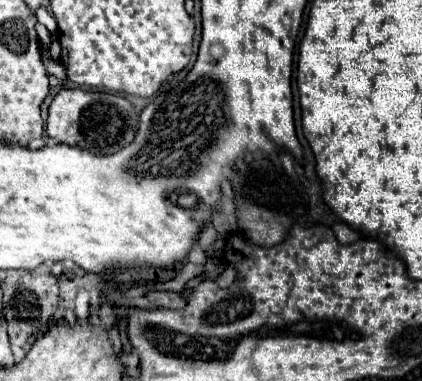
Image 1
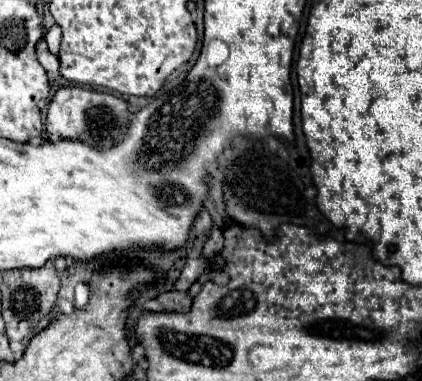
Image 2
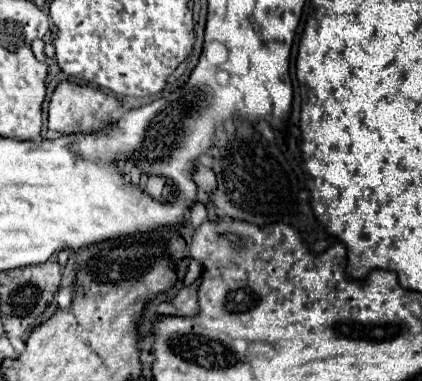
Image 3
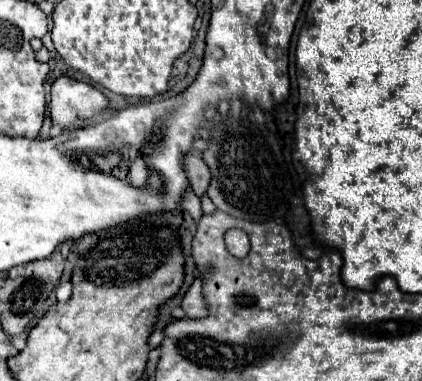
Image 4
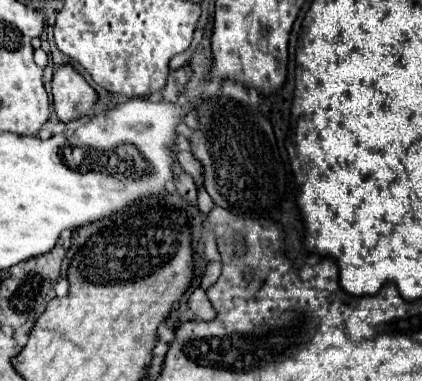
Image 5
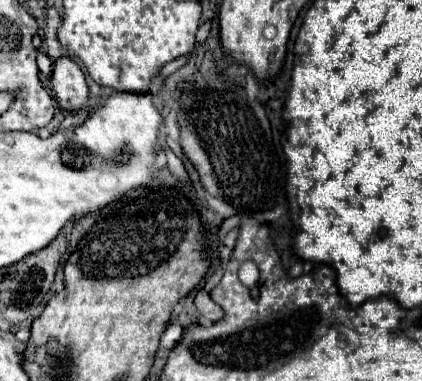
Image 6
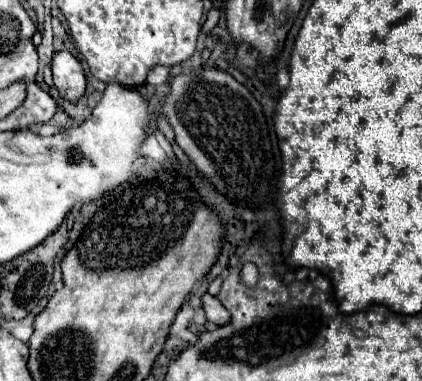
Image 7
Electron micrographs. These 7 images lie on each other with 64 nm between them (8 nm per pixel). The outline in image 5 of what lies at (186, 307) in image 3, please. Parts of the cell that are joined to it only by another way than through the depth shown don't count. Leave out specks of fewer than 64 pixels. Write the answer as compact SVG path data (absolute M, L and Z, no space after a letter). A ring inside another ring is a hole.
M198 288L192 296L190 296L190 310L194 312L194 316L198 320L214 320L216 318L216 310L212 308L206 292L202 288Z

